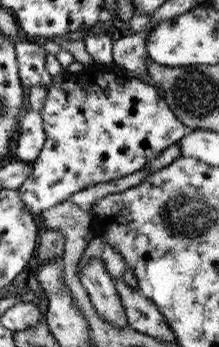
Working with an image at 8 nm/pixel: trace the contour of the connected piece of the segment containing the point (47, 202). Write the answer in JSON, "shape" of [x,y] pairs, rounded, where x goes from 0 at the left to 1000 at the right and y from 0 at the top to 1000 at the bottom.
{"shape":[[[411,179],[365,210],[297,210],[283,202],[247,219],[237,245],[210,262],[192,317],[205,406],[146,467],[146,490],[78,542],[82,571],[128,617],[183,617],[196,605],[301,579],[397,536],[553,516],[662,484],[685,458],[731,444],[781,415],[813,412],[849,383],[849,366],[785,329],[749,285],[708,262],[703,245],[621,228],[584,207],[516,199],[507,187]]]}

